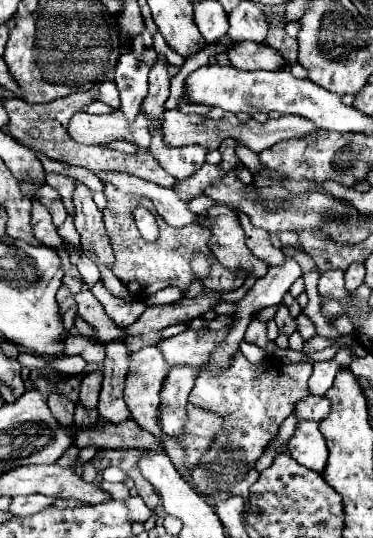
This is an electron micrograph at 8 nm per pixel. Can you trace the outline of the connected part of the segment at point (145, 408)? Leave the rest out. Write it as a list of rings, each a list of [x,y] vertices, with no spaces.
[[[150,345],[150,347],[144,347],[144,349],[136,351],[136,353],[132,353],[132,355],[130,355],[130,369],[128,369],[128,377],[126,377],[126,387],[124,387],[124,389],[126,389],[126,391],[124,391],[124,399],[126,399],[126,405],[128,405],[130,413],[132,413],[132,419],[134,419],[142,429],[146,429],[148,433],[152,433],[154,437],[158,437],[158,439],[162,441],[164,451],[166,451],[166,455],[170,457],[170,461],[172,461],[172,465],[176,467],[176,471],[178,471],[188,483],[194,485],[194,481],[192,481],[192,469],[184,467],[184,447],[180,447],[180,443],[178,443],[174,437],[166,435],[166,433],[160,429],[160,425],[158,425],[158,403],[160,403],[160,401],[158,401],[158,393],[160,393],[164,375],[168,375],[168,363],[164,361],[164,355],[162,355],[162,351],[160,351],[156,345]]]

